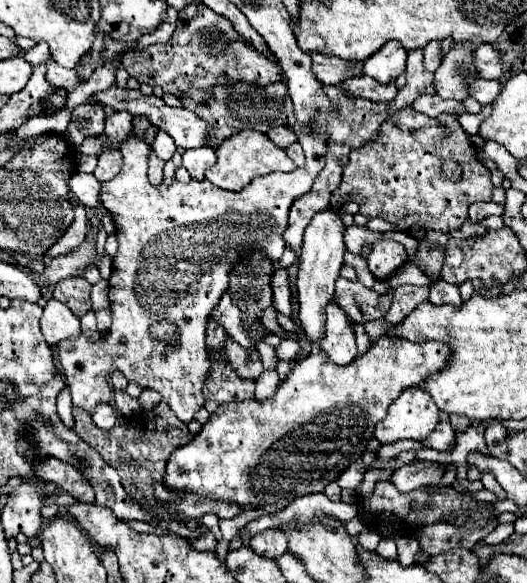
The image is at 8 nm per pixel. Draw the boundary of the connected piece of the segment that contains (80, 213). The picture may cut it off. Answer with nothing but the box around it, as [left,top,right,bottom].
[46,191,88,257]

